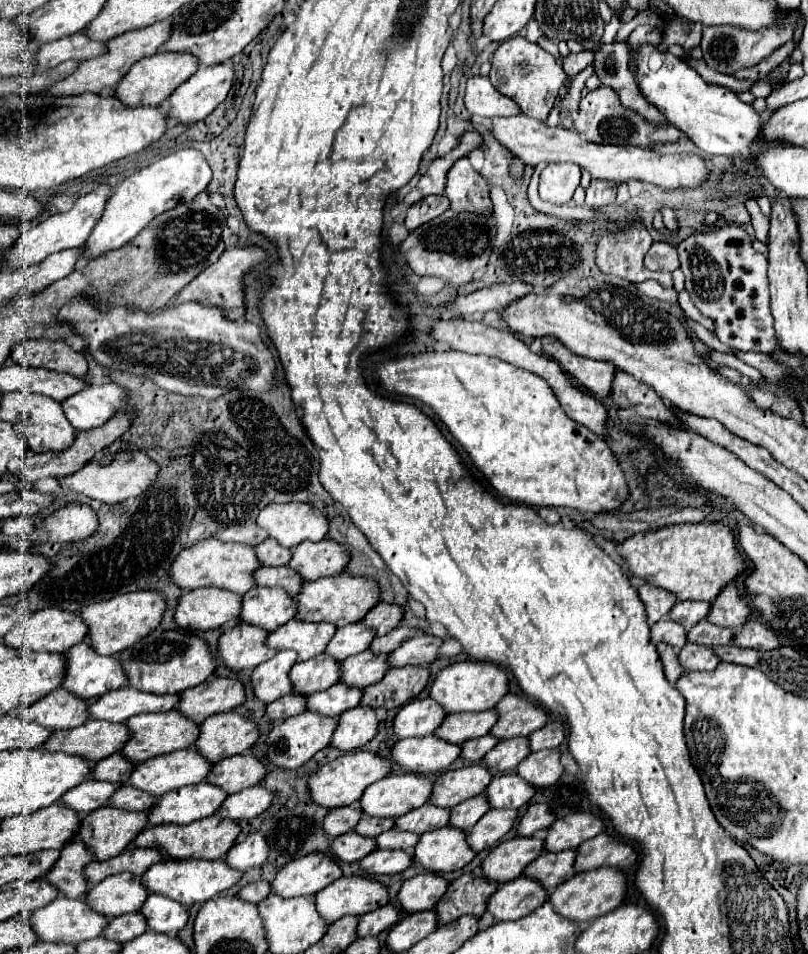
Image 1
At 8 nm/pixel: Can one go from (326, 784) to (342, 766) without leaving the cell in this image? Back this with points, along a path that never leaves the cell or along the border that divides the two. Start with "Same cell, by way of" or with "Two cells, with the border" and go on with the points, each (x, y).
Same cell, by way of (332, 776)

